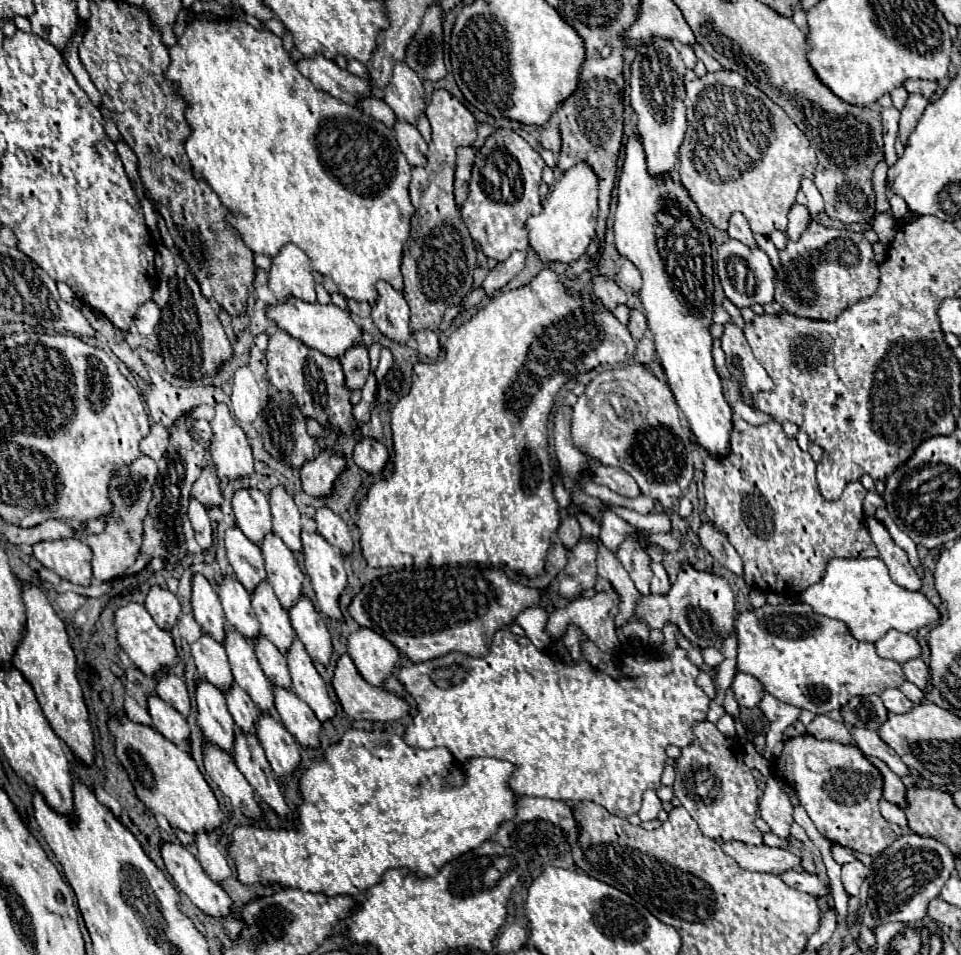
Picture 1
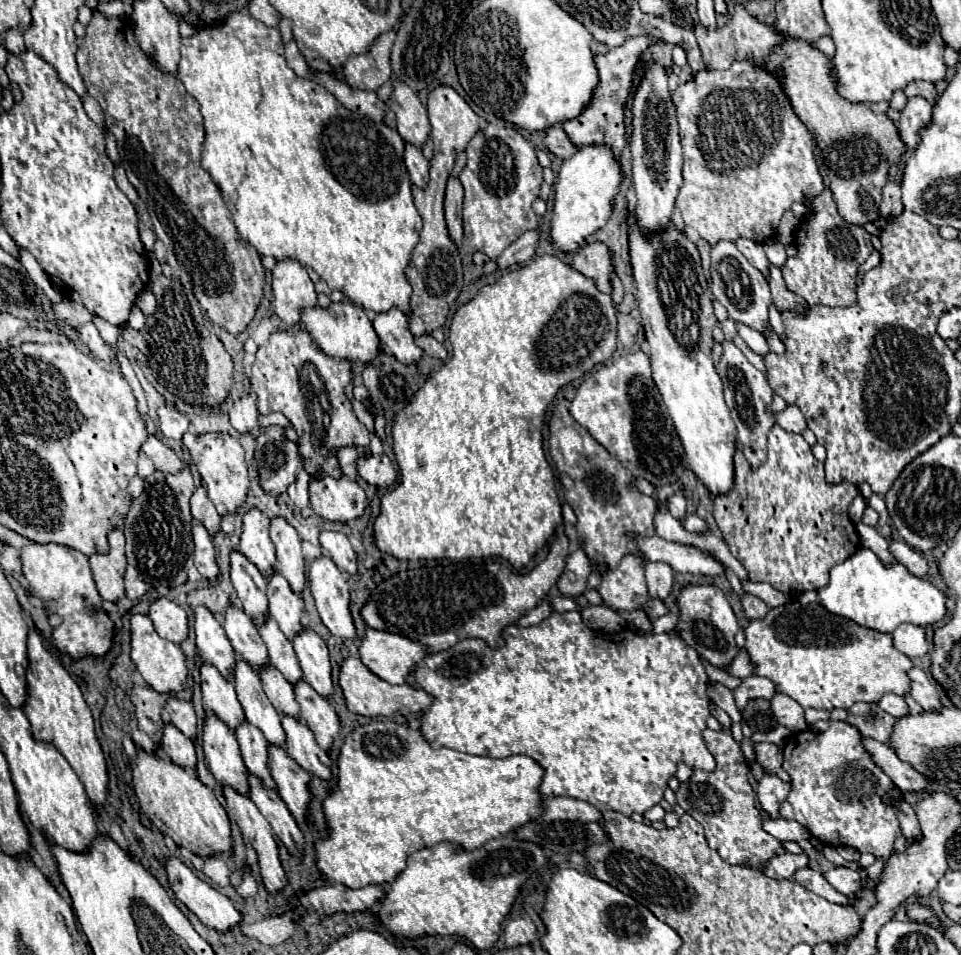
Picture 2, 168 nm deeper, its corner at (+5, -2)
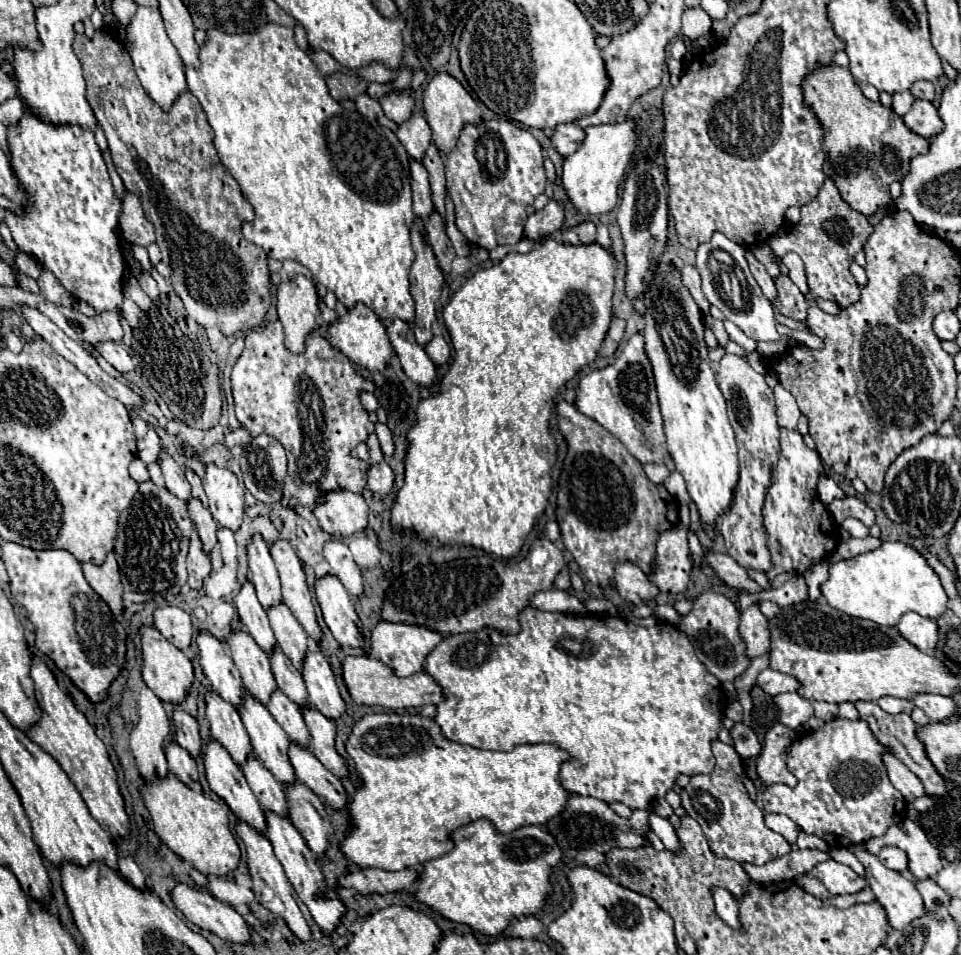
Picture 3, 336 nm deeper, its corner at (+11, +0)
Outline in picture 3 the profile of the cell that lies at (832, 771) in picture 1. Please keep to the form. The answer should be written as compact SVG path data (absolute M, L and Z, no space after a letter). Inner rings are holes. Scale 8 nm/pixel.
M834 718L826 722L822 728L812 732L802 732L794 740L790 752L788 752L788 770L798 778L798 784L794 788L777 786L771 790L771 786L763 791L763 806L768 814L786 814L790 816L806 834L822 838L830 848L850 848L854 844L868 842L870 838L884 836L892 824L898 824L902 818L906 818L906 800L902 794L890 784L882 754L884 746L878 744L878 740L872 736L870 728L862 720L848 720L848 718Z

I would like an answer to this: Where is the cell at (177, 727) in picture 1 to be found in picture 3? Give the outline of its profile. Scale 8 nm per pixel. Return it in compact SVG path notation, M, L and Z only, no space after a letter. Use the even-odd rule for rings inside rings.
M176 740L168 744L166 760L168 760L168 770L176 774L184 784L192 786L198 782L198 770L196 770L194 758Z

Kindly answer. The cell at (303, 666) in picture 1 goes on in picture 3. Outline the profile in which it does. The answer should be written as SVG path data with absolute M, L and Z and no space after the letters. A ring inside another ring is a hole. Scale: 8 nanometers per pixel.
M302 706L302 716L304 722L310 730L312 742L308 746L310 752L314 752L314 756L330 770L334 772L338 778L346 776L346 762L338 756L336 748L334 748L334 738L336 738L336 726L330 718L326 718L322 712L318 712L314 706Z

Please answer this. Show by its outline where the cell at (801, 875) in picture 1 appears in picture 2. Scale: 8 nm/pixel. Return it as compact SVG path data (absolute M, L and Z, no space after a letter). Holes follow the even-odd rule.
M802 868L802 870L798 870L798 872L794 874L794 880L796 880L800 886L804 886L806 890L810 890L810 892L814 892L814 894L818 894L818 896L822 896L822 898L826 898L828 902L842 904L842 906L846 906L846 904L854 904L854 902L856 902L856 900L854 900L854 896L838 894L838 892L836 892L828 882L826 882L826 878L822 876L822 872L820 872L820 870Z

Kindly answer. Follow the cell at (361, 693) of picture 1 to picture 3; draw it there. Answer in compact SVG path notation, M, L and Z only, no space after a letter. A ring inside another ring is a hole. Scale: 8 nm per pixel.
M348 656L342 662L342 670L344 670L342 676L344 676L346 688L354 704L398 710L398 708L420 708L424 704L438 704L444 698L444 694L440 692L440 686L426 672L398 678L398 676L392 676L392 672L388 672L386 664L380 664L378 660L372 660L366 656Z

